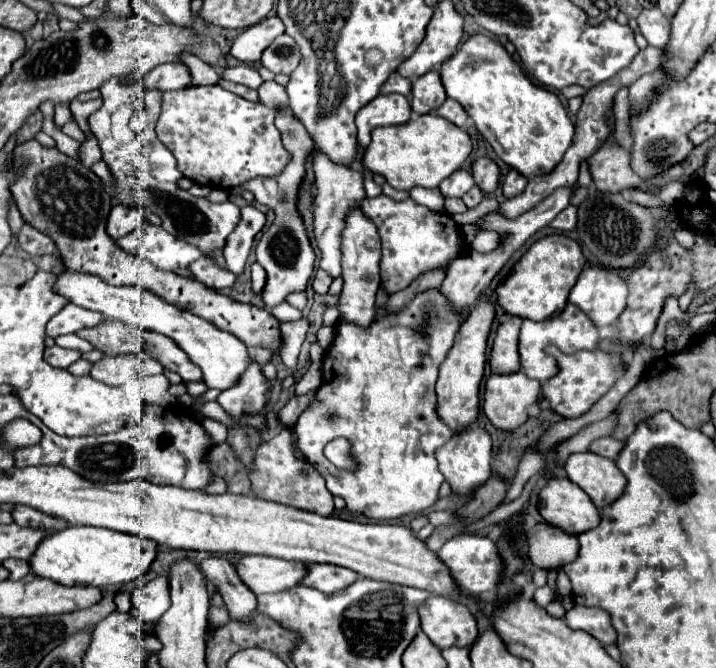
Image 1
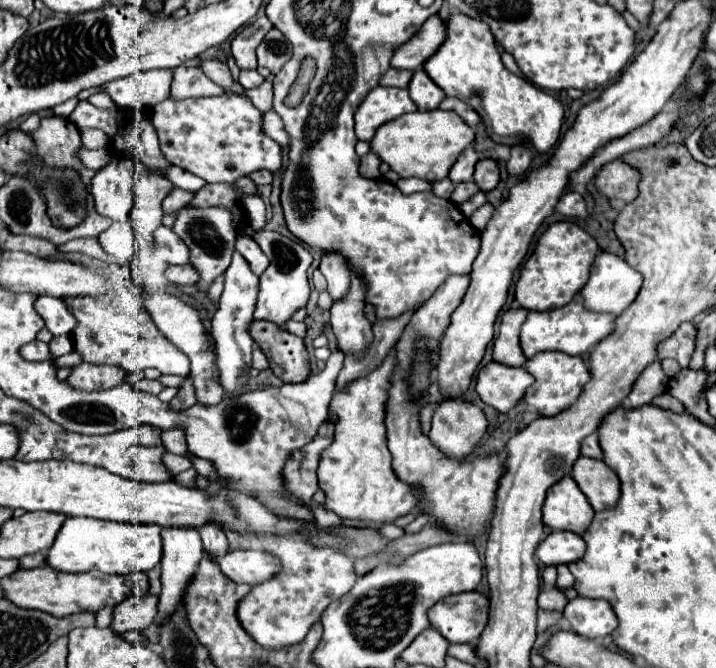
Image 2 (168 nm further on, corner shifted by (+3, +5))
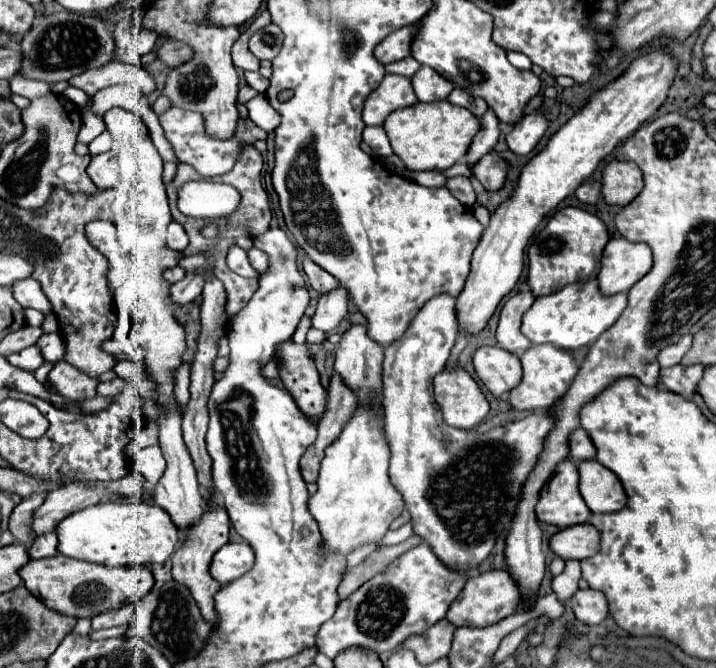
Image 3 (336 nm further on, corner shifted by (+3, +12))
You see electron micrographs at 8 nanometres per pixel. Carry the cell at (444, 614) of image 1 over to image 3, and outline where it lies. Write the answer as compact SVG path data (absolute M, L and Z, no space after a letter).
M490 570L490 572L484 572L484 574L472 576L466 582L460 596L452 602L452 608L448 610L446 618L454 626L478 626L478 628L484 628L484 626L492 626L492 624L504 620L506 616L514 614L518 610L516 604L520 604L520 590L516 588L510 574L504 572L504 570Z

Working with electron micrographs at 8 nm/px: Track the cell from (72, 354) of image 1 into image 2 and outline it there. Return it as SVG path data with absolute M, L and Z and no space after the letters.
M34 339L30 343L26 343L24 347L20 347L20 355L26 359L26 361L48 361L50 359L50 351L48 351L48 345Z

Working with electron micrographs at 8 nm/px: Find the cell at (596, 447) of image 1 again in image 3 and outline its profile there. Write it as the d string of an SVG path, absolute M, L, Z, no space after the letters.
M578 428L570 436L570 456L578 460L590 460L596 456L596 446L592 446L590 436L584 432L584 428Z

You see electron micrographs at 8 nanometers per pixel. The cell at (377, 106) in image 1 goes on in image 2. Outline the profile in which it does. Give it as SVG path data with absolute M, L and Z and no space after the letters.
M374 87L354 113L356 137L360 141L370 141L376 129L404 113L416 111L416 103L410 99L408 89L398 87Z

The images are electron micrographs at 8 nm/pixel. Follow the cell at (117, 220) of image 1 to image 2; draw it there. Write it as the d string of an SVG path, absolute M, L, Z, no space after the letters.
M132 159L112 161L92 177L92 197L96 211L114 221L126 221L132 209Z

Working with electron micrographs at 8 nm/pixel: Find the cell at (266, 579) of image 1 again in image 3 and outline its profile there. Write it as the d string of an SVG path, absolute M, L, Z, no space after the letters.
M228 542L214 554L210 574L220 584L230 584L232 580L238 580L244 572L248 572L252 564L254 564L254 552L250 544Z

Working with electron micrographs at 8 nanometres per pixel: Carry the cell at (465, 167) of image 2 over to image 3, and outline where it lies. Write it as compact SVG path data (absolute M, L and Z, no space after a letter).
M488 110L482 118L480 118L480 132L474 136L466 156L464 156L464 164L476 164L486 152L490 152L494 148L494 144L498 142L500 136L500 128L498 128L498 118L494 116L492 110Z

